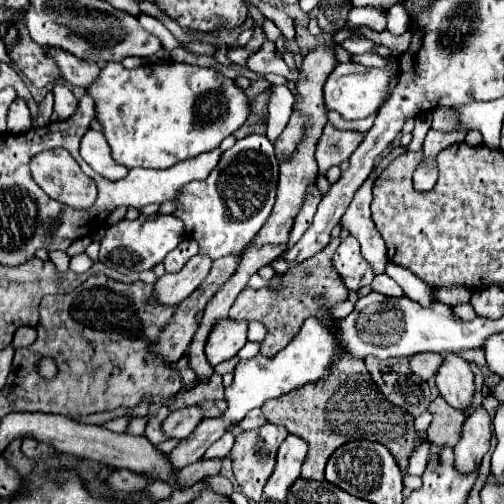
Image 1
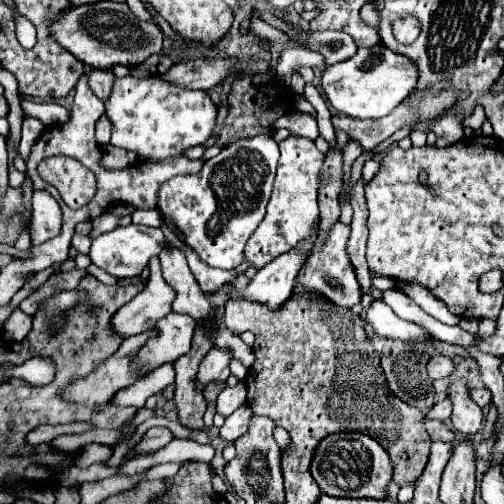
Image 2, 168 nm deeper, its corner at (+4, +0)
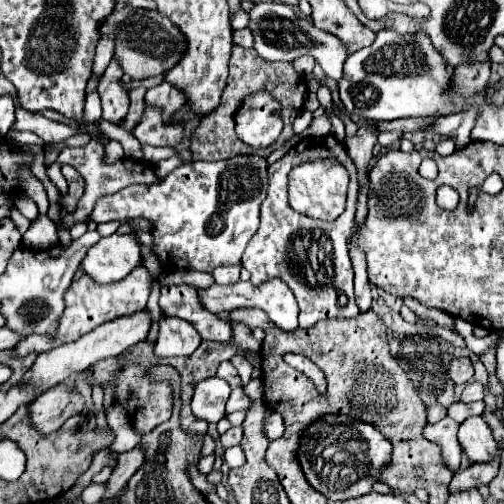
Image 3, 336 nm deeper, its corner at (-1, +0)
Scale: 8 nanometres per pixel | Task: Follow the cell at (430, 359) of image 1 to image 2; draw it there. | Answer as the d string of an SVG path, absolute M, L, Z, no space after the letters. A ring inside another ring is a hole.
M433 356L427 364L427 372L433 380L449 378L455 372L455 366L453 366L453 360L447 356Z

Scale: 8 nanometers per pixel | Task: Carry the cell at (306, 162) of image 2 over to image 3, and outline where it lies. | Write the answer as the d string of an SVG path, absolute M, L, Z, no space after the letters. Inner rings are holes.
M332 136L300 140L300 144L296 144L284 158L280 158L270 166L270 184L268 184L268 196L262 202L260 228L246 246L246 252L242 256L242 266L250 270L252 284L260 284L272 276L278 276L290 286L300 306L300 328L310 328L324 318L354 318L360 314L360 308L354 298L354 272L346 246L352 228L356 224L354 222L356 194L358 194L356 168L350 156L346 156L346 146ZM320 158L332 158L338 160L340 164L346 164L350 176L346 210L332 222L314 220L306 214L296 214L288 204L288 172L292 170L292 166L314 162Z

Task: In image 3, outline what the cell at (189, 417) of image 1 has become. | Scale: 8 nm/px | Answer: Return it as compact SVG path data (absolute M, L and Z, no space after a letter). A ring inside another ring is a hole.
M136 446L136 448L128 450L128 452L122 452L122 454L118 456L118 464L116 464L116 468L112 470L112 476L110 476L110 480L108 480L108 492L106 492L104 500L116 496L116 492L118 492L118 490L130 480L130 476L142 466L144 452L146 452L146 450L144 450L142 446Z

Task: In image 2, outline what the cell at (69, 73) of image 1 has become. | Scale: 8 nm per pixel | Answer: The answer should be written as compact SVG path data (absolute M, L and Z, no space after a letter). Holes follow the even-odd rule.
M91 70L89 72L89 86L95 92L95 96L103 102L107 100L107 96L113 88L113 80L115 80L115 76L111 70Z

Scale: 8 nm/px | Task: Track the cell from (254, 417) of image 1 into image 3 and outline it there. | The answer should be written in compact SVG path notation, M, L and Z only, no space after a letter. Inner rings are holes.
M234 426L230 428L226 434L220 436L220 442L224 448L230 448L230 446L238 446L242 440L242 426Z

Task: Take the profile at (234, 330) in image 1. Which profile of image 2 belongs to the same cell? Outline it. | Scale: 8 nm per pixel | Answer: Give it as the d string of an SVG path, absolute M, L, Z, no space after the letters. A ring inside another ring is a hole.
M211 348L211 352L203 358L199 372L197 372L197 382L201 388L207 384L225 384L229 378L229 352L227 350L217 350Z

